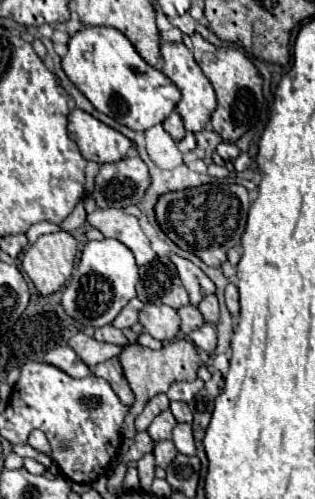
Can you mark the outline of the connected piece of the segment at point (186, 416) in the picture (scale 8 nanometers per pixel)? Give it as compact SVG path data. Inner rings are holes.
M171 402L171 412L179 423L191 424L193 422L193 413L185 402Z

